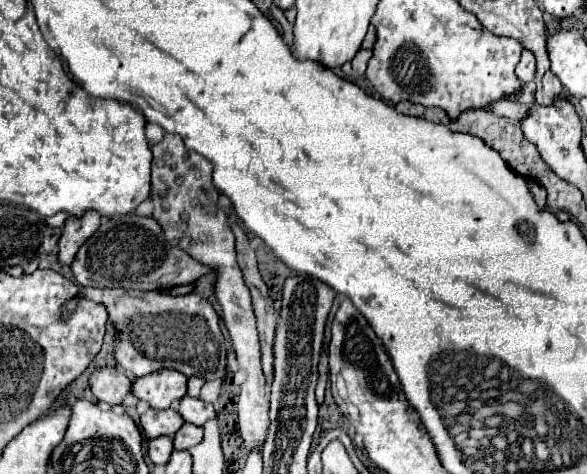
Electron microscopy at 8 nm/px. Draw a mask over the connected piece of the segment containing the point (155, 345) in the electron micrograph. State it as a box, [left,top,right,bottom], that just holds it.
[81,289,223,381]

